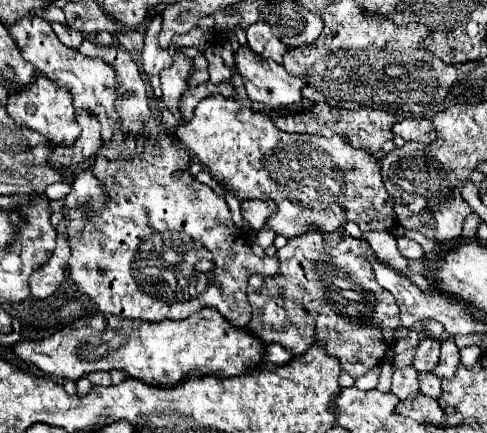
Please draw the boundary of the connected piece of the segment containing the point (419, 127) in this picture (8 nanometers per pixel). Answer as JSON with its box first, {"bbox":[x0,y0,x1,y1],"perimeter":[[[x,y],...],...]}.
{"bbox":[393,117,435,143],"perimeter":[[[411,117],[411,119],[403,119],[399,123],[393,125],[393,133],[403,137],[405,141],[419,141],[419,143],[431,143],[435,139],[435,129],[431,127],[429,119],[419,119],[419,117]]]}

